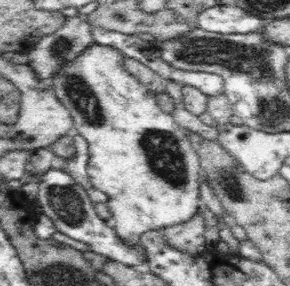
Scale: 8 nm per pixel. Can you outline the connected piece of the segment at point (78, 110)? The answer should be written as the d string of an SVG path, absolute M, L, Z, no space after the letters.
M94 43L73 60L64 62L48 83L71 114L74 121L72 132L87 140L87 173L93 187L108 196L106 204L112 214L108 225L115 229L115 234L125 244L137 246L148 231L187 222L198 213L202 207L199 198L202 168L185 130L175 123L172 114L161 110L154 93L129 74L123 66L125 58L117 48Z

